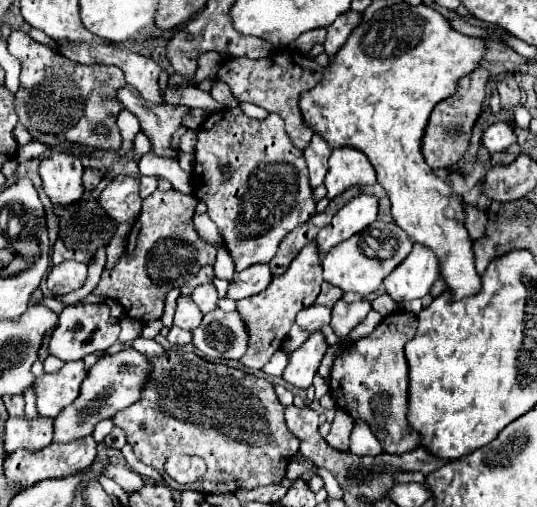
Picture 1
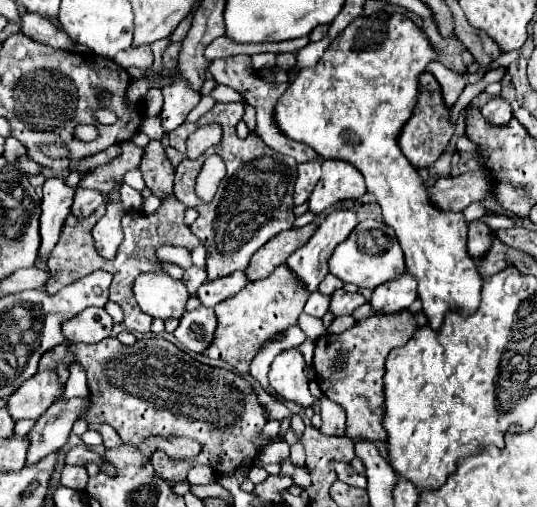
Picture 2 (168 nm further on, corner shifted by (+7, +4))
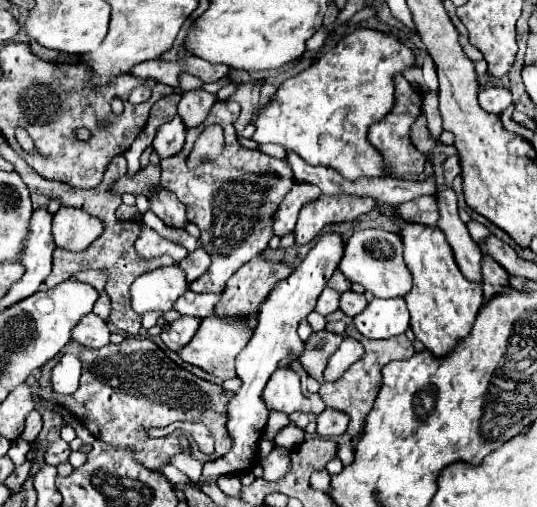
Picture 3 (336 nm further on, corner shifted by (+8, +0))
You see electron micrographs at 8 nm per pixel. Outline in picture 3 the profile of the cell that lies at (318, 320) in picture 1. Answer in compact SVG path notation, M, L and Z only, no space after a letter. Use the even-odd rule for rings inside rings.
M324 288L324 292L320 294L320 298L318 298L316 306L314 306L314 312L322 314L322 316L328 316L330 312L338 310L338 298L340 298L338 292L334 292L332 288Z

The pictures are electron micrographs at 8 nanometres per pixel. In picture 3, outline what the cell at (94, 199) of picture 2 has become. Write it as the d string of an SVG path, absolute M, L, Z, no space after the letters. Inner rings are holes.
M62 206L54 214L52 236L58 248L66 248L72 252L80 252L88 248L102 232L102 224L98 218L90 216L82 208Z

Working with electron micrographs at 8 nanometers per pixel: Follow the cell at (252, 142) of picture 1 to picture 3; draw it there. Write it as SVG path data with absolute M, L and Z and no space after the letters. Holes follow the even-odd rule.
M234 100L216 102L208 118L200 126L188 130L182 152L160 160L162 184L168 190L172 190L178 196L178 200L186 206L188 220L196 224L202 232L200 244L212 256L210 270L204 272L196 282L192 282L192 286L188 286L194 292L222 292L230 276L240 266L244 266L256 254L268 248L268 242L274 236L274 218L278 206L296 182L286 160L278 160L238 144L238 140L234 138L234 122L238 114L240 114L238 102ZM208 124L220 124L224 128L224 138L226 138L224 152L216 160L210 160L198 166L196 170L190 170L186 166L186 156L190 154L198 134Z

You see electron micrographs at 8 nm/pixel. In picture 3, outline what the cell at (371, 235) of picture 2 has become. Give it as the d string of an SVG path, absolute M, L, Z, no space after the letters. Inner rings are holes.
M382 228L354 230L350 236L344 256L338 264L338 270L356 284L362 284L376 298L394 298L404 296L412 286L412 274L408 272L402 258L402 240L398 234L386 232Z

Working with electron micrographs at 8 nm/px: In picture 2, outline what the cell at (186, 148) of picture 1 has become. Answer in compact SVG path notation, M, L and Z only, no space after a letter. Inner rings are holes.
M202 95L199 104L188 114L186 122L196 122L201 116L206 114L216 101L210 95Z

